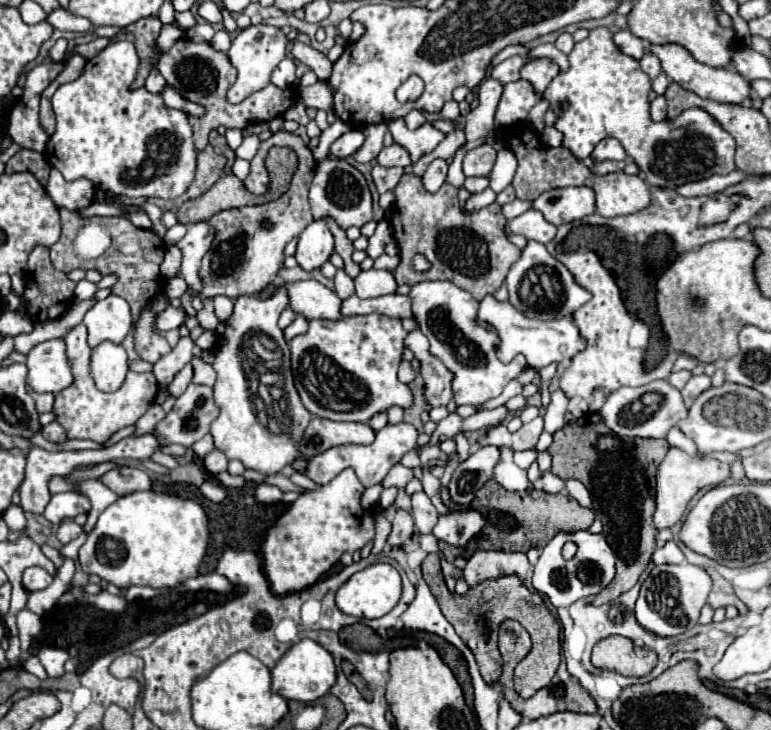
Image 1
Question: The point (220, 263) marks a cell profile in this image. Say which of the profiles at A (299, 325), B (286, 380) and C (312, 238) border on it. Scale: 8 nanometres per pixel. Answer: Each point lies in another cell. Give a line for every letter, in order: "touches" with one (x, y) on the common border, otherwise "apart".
A: apart
B: touches (246, 295)
C: touches (305, 227)

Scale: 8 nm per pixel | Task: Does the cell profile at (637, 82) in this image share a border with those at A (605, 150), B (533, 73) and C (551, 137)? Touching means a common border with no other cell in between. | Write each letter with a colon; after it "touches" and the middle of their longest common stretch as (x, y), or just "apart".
A: touches (612, 137)
B: touches (551, 82)
C: touches (561, 133)

